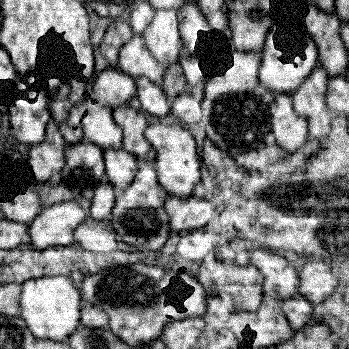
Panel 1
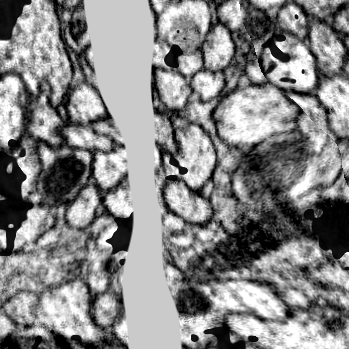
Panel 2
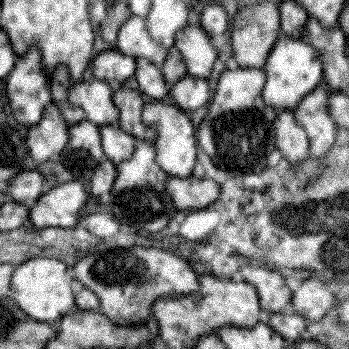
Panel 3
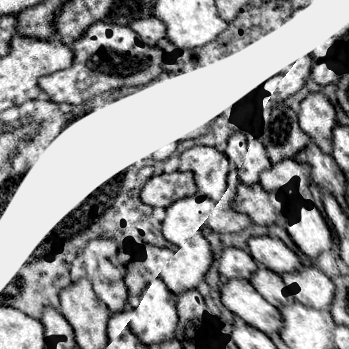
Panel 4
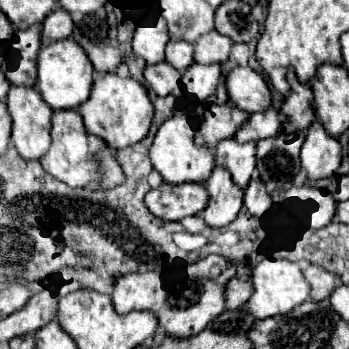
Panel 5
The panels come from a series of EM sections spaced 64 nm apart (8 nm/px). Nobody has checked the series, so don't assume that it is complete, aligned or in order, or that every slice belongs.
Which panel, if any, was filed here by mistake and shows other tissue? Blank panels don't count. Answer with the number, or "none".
none

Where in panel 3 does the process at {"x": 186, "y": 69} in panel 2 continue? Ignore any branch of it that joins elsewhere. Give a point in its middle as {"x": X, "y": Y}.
{"x": 174, "y": 68}

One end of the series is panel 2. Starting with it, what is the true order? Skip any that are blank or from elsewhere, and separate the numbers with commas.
2, 5, 4, 1, 3

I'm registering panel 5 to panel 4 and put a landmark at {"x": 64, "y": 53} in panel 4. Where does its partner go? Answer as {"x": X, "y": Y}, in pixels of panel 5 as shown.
{"x": 155, "y": 325}

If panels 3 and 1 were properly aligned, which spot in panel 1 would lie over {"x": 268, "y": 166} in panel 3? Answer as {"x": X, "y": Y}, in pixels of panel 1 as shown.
{"x": 266, "y": 148}

